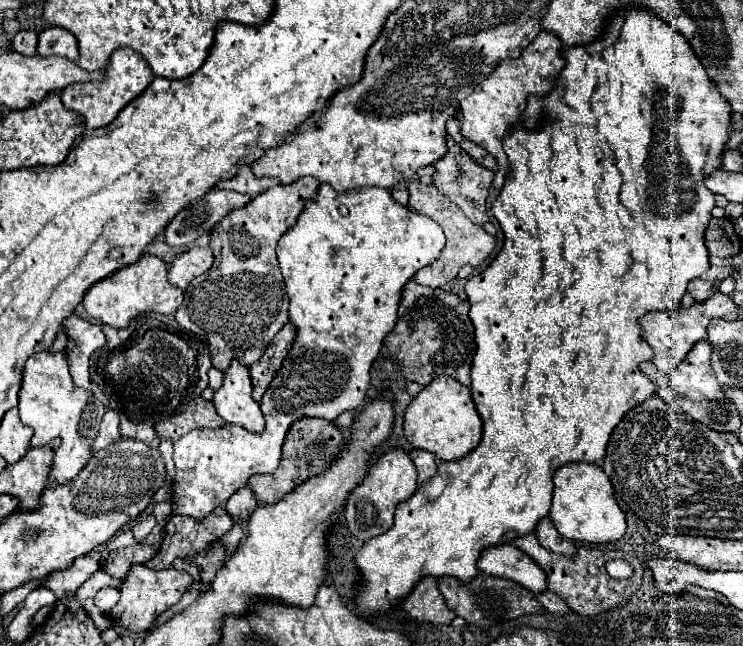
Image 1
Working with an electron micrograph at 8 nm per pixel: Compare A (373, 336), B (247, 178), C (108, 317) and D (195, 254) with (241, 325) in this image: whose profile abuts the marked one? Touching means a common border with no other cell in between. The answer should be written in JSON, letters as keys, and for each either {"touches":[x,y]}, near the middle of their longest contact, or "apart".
{"A":{"touches":[276,248]},"B":{"touches":[265,191]},"C":{"touches":[181,303]},"D":{"touches":[206,270]}}

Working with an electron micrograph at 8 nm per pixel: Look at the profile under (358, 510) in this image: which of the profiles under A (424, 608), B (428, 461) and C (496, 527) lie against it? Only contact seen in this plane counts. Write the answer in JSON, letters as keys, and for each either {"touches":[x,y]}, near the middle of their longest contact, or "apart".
{"A":"apart","B":{"touches":[415,468]},"C":{"touches":[393,516]}}

